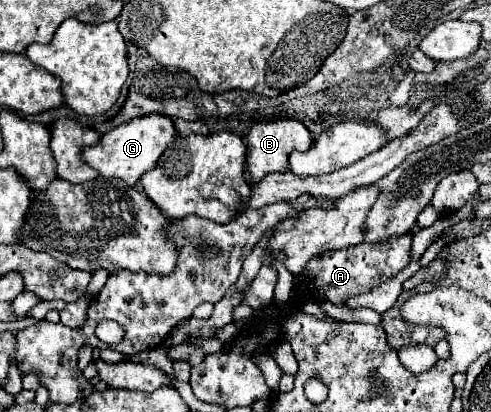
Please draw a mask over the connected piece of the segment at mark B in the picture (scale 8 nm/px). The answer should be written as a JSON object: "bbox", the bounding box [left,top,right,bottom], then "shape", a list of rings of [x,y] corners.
{"bbox":[246,119,312,183],"shape":[[[280,119],[280,121],[268,121],[268,123],[256,123],[246,135],[248,145],[248,157],[246,157],[246,181],[258,183],[268,173],[284,173],[290,169],[288,157],[294,151],[308,151],[312,145],[312,133],[296,119]]]}

